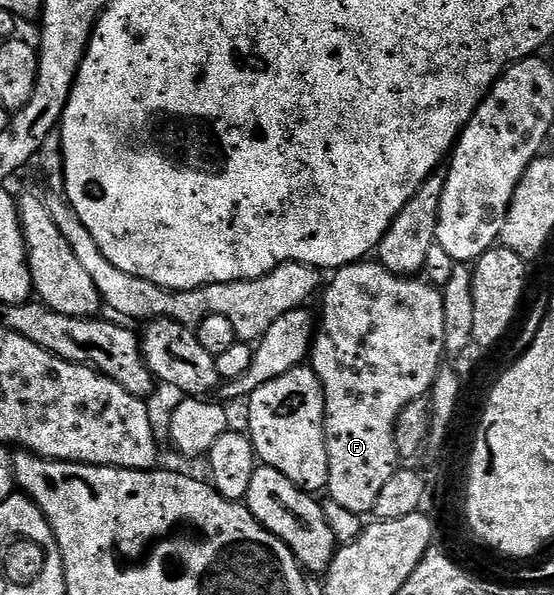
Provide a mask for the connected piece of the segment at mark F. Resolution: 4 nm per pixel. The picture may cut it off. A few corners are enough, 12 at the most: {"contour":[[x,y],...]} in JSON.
{"contour":[[329,276],[308,360],[326,491],[366,517],[446,355],[439,288]]}

